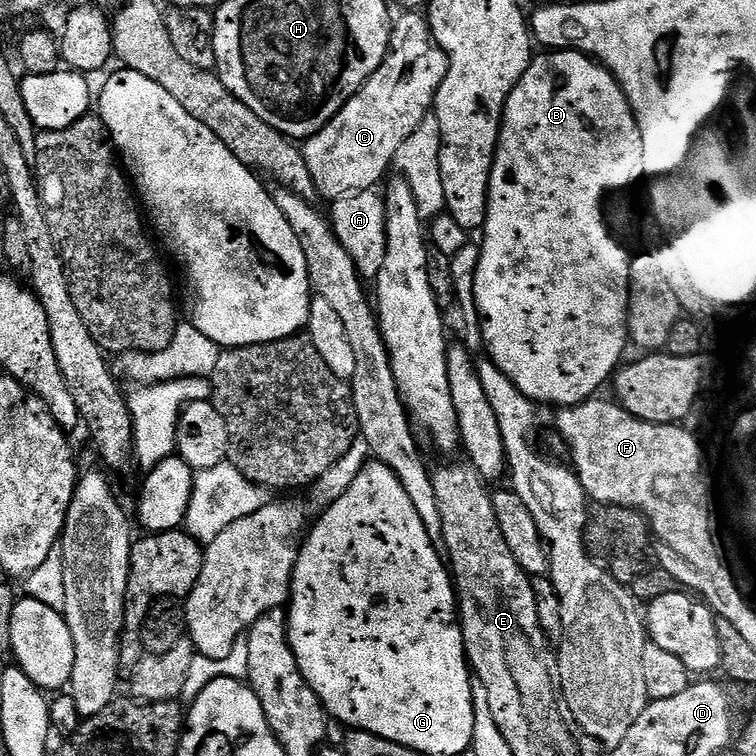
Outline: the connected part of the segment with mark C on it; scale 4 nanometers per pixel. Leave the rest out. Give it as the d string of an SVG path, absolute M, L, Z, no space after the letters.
M420 18L420 20L400 20L395 21L394 31L391 33L388 42L388 56L378 66L378 70L368 80L364 81L363 86L346 101L344 105L338 110L338 114L334 114L334 118L330 118L330 122L326 122L326 126L322 126L322 130L318 130L314 135L308 137L303 141L302 151L306 160L306 170L310 170L310 178L314 182L316 192L319 195L324 195L328 202L337 200L340 196L346 196L350 192L366 192L377 187L376 183L380 179L383 181L385 177L389 175L390 169L393 167L398 150L402 146L402 142L406 142L406 138L410 138L410 134L414 134L414 130L418 128L425 116L429 115L433 111L436 103L436 91L439 90L442 82L444 81L444 75L448 69L448 59L446 54L442 51L438 45L433 41L432 31L428 25L427 19Z

